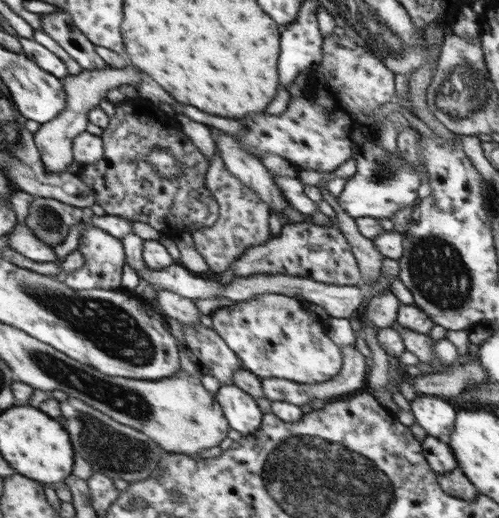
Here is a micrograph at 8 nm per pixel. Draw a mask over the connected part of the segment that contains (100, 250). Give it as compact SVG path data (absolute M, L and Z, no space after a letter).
M88 224L82 231L79 250L85 260L85 264L65 278L65 284L71 290L115 290L121 289L123 284L123 268L127 262L126 246L123 239L117 238L103 231L100 227Z

